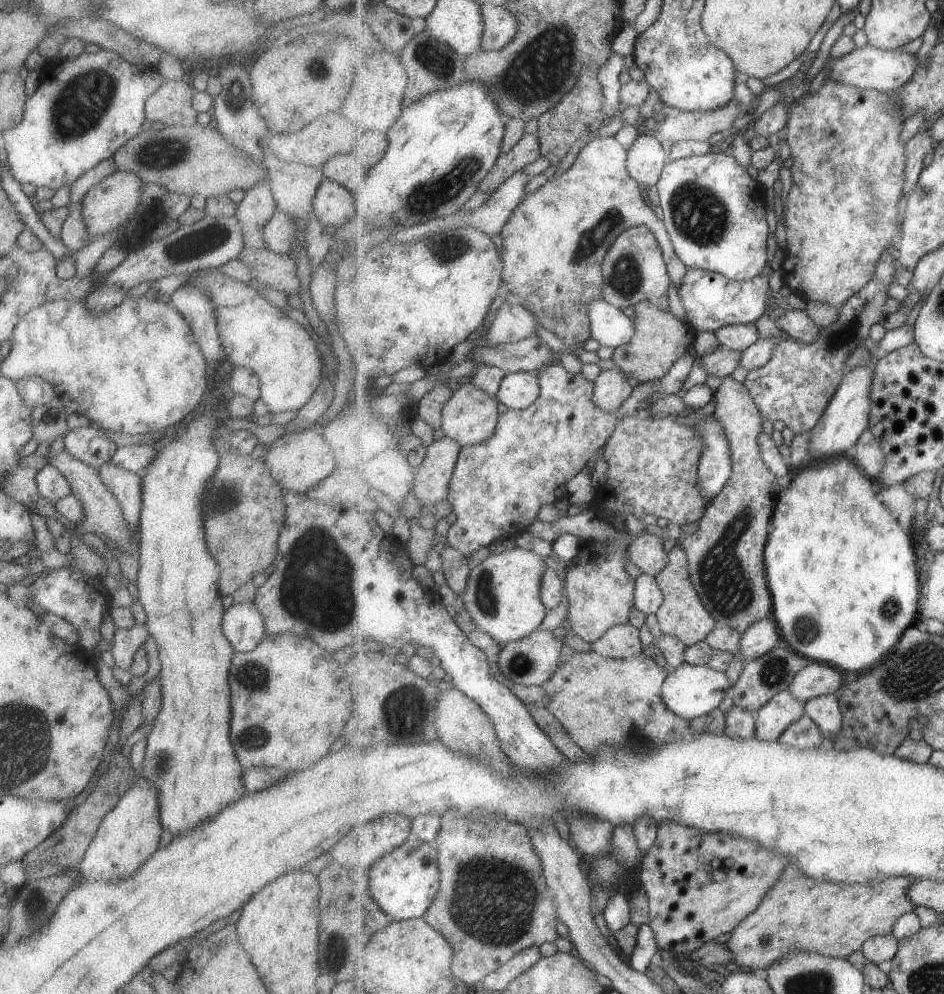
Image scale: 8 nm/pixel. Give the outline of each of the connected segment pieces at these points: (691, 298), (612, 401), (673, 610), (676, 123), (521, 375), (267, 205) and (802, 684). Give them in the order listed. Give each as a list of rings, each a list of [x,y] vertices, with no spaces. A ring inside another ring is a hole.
[[[769,268],[766,272],[747,281],[737,281],[726,278],[720,273],[692,269],[679,288],[679,297],[691,324],[699,332],[714,333],[726,325],[754,324],[763,314],[766,314],[765,304],[774,304],[776,301],[769,290],[769,278],[773,271]]]
[[[616,370],[601,372],[596,378],[594,402],[607,413],[617,413],[633,395],[635,386]]]
[[[678,543],[670,551],[669,564],[663,568],[663,572],[659,572],[657,582],[664,594],[663,606],[655,614],[662,634],[679,637],[687,647],[706,641],[711,632],[715,630],[717,622],[714,614],[701,600],[691,580],[689,556]]]
[[[734,100],[727,107],[717,111],[686,112],[664,118],[652,129],[645,130],[643,134],[655,138],[659,143],[670,141],[675,144],[680,141],[707,141],[713,134],[731,128],[738,114],[738,103]]]
[[[511,372],[503,380],[497,400],[508,409],[522,410],[531,407],[540,396],[539,372]]]
[[[265,179],[258,181],[244,192],[243,200],[236,205],[233,216],[243,232],[243,247],[265,247],[260,232],[276,210],[268,182]]]
[[[813,661],[795,676],[789,690],[797,700],[803,700],[806,703],[819,695],[836,694],[844,685],[841,675],[843,672],[831,664]]]

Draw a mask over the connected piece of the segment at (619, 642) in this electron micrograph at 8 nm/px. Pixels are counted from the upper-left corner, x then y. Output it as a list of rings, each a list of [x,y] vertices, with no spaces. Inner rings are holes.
[[[631,623],[615,626],[607,630],[597,642],[591,643],[591,650],[610,659],[630,659],[643,651],[639,628]]]

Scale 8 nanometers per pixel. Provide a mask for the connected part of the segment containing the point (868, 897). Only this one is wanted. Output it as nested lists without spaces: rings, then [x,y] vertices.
[[[791,863],[781,874],[780,880],[767,892],[762,904],[726,940],[726,948],[733,953],[734,962],[752,972],[769,970],[781,960],[804,953],[816,953],[825,957],[848,959],[851,954],[862,951],[862,947],[878,935],[892,933],[895,924],[904,915],[913,913],[915,905],[907,895],[907,890],[915,879],[892,877],[884,882],[871,882],[855,886],[827,883],[804,876],[801,866]]]

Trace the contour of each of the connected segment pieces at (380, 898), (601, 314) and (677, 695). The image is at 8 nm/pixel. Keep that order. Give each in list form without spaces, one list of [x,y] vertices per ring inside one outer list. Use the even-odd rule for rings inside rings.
[[[407,840],[393,852],[377,860],[369,870],[370,888],[380,908],[394,919],[403,921],[422,918],[433,904],[440,884],[438,849],[434,844],[421,840]]]
[[[596,297],[590,303],[590,334],[602,347],[620,348],[631,342],[636,334],[634,320],[627,318],[623,310],[616,308],[613,304],[606,302],[604,298]]]
[[[686,662],[679,670],[671,670],[671,676],[665,680],[663,702],[677,716],[692,721],[718,708],[729,688],[732,688],[731,684],[723,671],[715,670],[709,665],[690,665]]]

